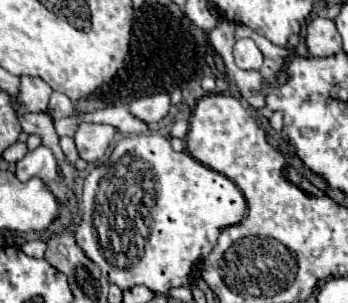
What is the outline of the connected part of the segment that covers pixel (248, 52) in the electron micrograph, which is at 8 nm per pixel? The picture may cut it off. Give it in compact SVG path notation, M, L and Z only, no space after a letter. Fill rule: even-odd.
M240 38L234 46L236 66L242 70L260 70L262 68L262 52L254 44L252 38Z

